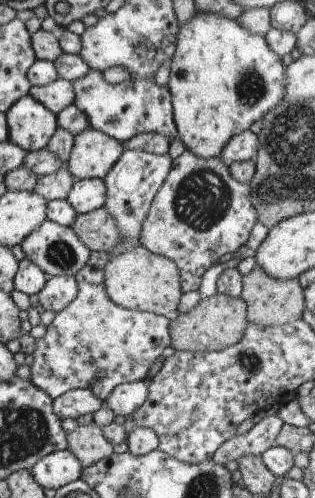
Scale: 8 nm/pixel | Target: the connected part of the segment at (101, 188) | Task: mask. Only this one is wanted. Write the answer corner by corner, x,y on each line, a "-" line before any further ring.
88,178
73,183
66,201
77,214
85,214
102,208
106,201
106,186
103,179

